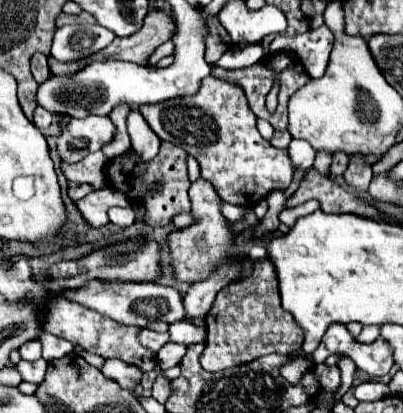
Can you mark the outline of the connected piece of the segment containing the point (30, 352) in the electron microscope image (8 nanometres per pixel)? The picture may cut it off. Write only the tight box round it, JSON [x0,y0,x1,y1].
[20,340,42,362]

